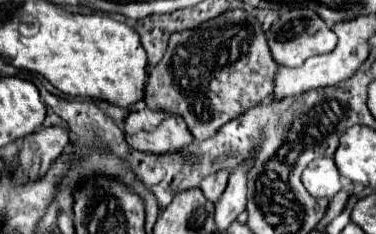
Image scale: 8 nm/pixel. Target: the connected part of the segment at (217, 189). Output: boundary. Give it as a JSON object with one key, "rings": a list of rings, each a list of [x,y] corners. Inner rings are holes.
{"rings":[[[217,171],[213,175],[209,175],[203,183],[201,183],[201,191],[205,193],[205,197],[213,203],[219,201],[219,197],[223,195],[225,187],[227,187],[227,179],[229,179],[229,171]]]}

